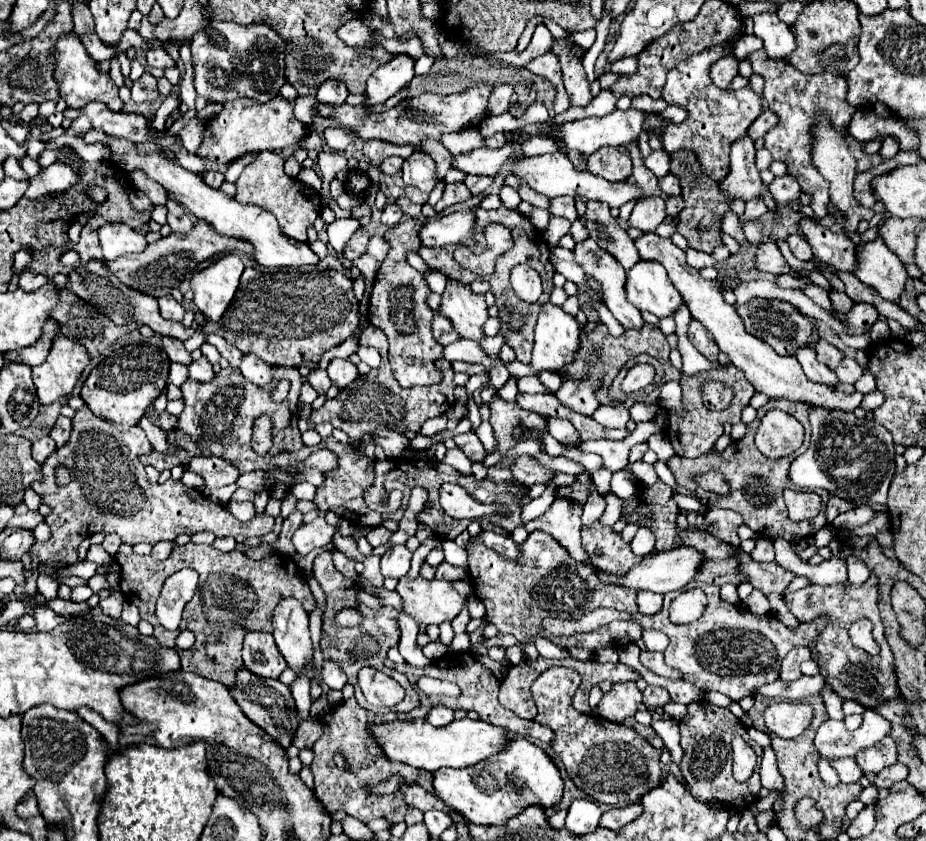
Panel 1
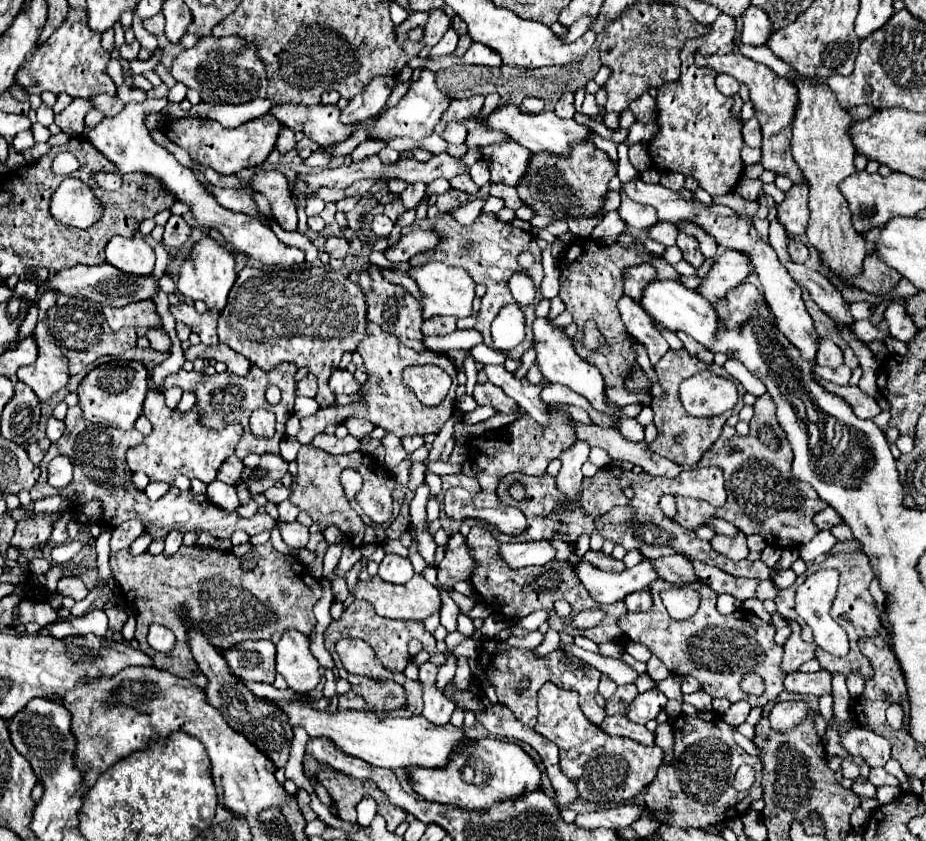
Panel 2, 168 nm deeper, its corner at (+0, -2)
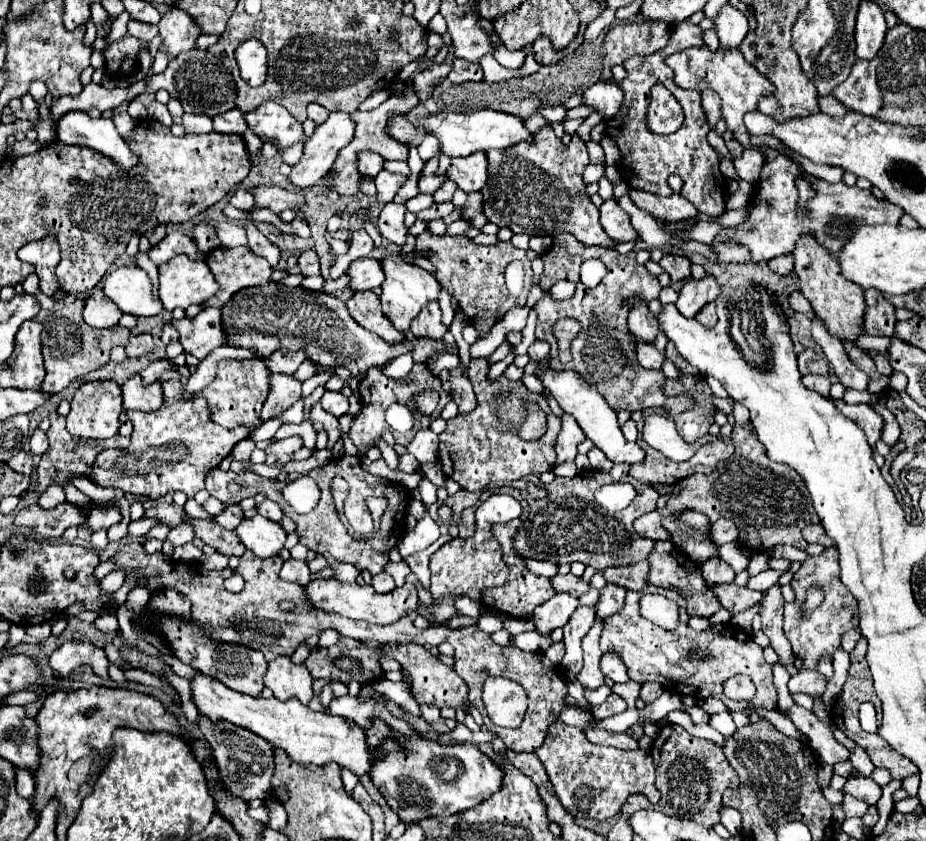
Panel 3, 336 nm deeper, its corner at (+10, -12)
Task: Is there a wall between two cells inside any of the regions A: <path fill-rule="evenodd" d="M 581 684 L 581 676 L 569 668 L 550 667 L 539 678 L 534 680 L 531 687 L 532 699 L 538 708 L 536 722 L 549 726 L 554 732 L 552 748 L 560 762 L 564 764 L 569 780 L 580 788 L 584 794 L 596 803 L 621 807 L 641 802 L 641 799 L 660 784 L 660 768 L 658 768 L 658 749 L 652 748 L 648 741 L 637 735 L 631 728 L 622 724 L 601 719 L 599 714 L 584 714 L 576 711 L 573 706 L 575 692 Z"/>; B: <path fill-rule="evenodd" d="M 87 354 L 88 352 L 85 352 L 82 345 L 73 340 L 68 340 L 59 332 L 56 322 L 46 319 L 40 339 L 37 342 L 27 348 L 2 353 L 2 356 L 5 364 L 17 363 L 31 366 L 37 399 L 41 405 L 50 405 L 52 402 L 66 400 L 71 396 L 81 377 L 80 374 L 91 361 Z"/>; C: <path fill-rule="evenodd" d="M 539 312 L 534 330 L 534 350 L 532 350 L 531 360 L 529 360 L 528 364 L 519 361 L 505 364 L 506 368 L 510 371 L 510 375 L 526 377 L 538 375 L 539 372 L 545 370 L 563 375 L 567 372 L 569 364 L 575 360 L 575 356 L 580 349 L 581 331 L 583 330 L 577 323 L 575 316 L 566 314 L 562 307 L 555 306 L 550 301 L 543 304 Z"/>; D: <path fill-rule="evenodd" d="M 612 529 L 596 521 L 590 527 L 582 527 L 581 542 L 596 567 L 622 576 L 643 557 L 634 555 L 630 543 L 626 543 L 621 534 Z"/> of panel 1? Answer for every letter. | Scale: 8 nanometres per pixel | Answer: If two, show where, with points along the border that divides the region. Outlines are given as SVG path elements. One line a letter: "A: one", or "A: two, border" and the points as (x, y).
A: one
B: two, border (58, 330), (51, 339), (51, 346), (45, 359), (31, 367)
C: one
D: one

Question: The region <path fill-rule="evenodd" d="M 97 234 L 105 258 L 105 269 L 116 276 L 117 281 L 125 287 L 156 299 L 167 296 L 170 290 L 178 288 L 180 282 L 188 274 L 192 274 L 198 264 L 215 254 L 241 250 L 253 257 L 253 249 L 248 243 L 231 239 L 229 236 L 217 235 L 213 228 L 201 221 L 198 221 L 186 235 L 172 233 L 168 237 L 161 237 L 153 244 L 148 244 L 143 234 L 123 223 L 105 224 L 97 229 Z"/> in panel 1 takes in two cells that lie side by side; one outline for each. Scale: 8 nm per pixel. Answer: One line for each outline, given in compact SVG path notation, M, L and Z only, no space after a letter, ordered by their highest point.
M198 221L192 227L191 232L186 235L172 233L168 237L161 237L153 244L148 244L147 248L137 255L119 256L115 260L103 261L105 269L111 275L116 276L117 281L125 287L132 288L147 296L160 298L170 294L170 290L178 288L188 276L196 270L196 266L204 262L207 258L220 252L242 251L253 257L253 249L248 243L243 243L238 239L231 239L229 236L217 235L213 228L206 223Z
M109 223L97 229L105 261L119 256L137 255L148 246L146 238L127 224Z

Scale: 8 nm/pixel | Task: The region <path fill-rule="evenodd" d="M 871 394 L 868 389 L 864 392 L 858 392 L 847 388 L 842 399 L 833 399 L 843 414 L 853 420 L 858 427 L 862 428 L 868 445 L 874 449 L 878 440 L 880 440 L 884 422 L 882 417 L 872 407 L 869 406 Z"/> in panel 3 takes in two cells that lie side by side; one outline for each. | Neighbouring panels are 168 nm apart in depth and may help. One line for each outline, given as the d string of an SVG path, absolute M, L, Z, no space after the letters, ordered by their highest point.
M847 388L844 396L842 396L842 400L849 404L867 404L870 400L871 394L868 392L868 389L864 390L864 392L858 392L857 390L852 390L851 388Z
M833 399L833 402L838 405L839 410L841 410L847 418L853 420L855 424L858 424L858 427L862 428L868 445L874 449L882 435L884 427L882 417L880 417L868 403L846 404L842 399Z

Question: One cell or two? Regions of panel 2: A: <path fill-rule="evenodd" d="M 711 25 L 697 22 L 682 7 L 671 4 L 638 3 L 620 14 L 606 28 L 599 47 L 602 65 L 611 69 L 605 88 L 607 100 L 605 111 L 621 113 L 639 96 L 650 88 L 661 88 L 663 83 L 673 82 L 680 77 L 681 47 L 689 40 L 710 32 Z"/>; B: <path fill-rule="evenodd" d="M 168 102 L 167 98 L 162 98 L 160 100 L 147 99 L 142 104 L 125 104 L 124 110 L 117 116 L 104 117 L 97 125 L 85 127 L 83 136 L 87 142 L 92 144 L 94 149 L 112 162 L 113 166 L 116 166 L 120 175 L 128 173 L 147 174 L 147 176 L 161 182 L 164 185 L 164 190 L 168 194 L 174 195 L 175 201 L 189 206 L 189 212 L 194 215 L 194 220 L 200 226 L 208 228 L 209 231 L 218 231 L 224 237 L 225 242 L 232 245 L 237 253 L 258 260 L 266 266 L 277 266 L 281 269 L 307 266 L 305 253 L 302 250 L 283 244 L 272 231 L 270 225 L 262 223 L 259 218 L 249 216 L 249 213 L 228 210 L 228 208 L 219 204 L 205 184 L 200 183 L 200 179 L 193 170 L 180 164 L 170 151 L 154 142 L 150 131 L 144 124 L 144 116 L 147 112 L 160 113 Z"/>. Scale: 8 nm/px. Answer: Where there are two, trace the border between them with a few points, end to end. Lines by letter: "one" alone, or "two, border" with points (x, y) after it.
A: one
B: one

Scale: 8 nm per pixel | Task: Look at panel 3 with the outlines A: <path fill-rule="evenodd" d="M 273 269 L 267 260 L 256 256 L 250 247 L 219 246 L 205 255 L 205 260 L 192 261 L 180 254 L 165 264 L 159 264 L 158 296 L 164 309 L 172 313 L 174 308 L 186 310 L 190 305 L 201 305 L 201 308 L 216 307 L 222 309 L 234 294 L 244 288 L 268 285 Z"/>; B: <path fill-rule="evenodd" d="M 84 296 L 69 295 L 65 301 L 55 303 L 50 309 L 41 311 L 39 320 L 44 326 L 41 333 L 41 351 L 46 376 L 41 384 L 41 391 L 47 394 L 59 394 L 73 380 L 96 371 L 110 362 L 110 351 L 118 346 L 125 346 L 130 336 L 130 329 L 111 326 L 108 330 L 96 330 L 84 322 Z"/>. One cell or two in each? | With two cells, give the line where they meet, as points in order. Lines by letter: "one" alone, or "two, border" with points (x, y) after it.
A: two, border (205, 260), (217, 284), (217, 289), (201, 305)
B: one

